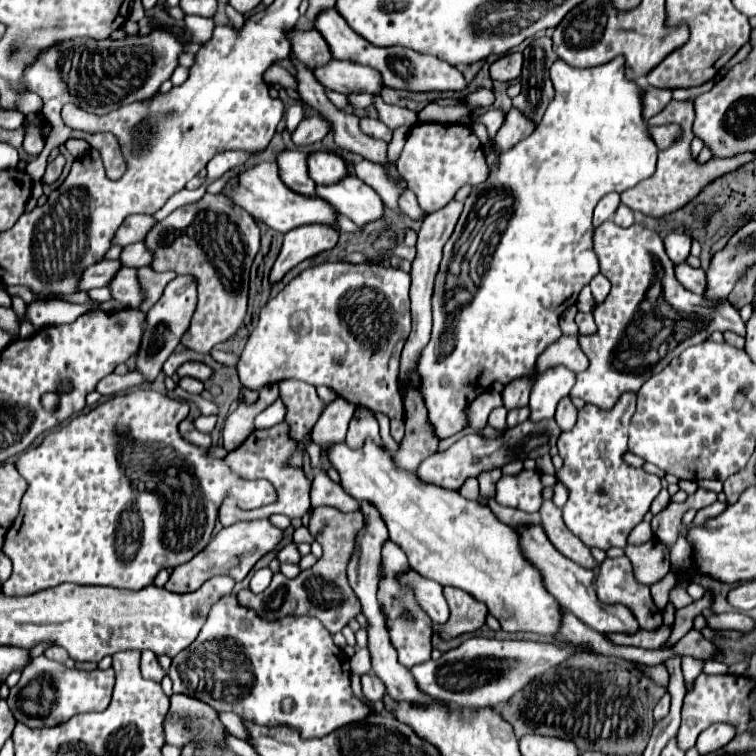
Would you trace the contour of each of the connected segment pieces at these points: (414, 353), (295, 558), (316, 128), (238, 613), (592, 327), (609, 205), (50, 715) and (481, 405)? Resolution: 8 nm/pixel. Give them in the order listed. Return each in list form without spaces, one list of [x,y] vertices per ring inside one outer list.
[[[452,199],[444,209],[426,215],[422,229],[418,233],[418,253],[416,259],[412,263],[412,289],[410,289],[410,299],[412,299],[412,333],[404,345],[402,351],[402,361],[400,361],[400,379],[410,379],[410,381],[418,381],[418,377],[412,373],[414,367],[414,359],[418,359],[418,351],[426,345],[426,339],[430,337],[430,299],[432,299],[432,289],[434,289],[434,277],[438,273],[438,265],[442,259],[442,247],[446,243],[446,239],[452,235],[454,225],[458,221],[458,215],[462,213],[462,203]]]
[[[296,543],[286,545],[286,547],[278,553],[278,561],[280,561],[280,563],[294,563],[294,565],[298,565],[298,563],[300,563],[300,557],[302,557],[302,555],[300,555]]]
[[[312,115],[312,117],[306,117],[300,121],[296,131],[292,133],[292,141],[294,141],[294,145],[302,145],[302,147],[314,145],[314,143],[320,143],[330,131],[332,131],[332,127],[324,117]]]
[[[234,593],[224,595],[224,597],[220,597],[220,599],[214,603],[214,607],[210,609],[208,619],[206,619],[202,631],[198,633],[198,639],[196,639],[190,647],[186,647],[184,651],[180,651],[180,653],[172,659],[172,665],[170,665],[170,669],[168,669],[168,677],[170,677],[172,683],[174,683],[174,693],[184,693],[184,695],[190,695],[190,697],[194,697],[194,699],[200,699],[200,701],[208,703],[208,705],[210,705],[212,709],[216,709],[216,711],[228,711],[228,709],[230,709],[230,711],[234,711],[236,715],[240,715],[240,717],[244,717],[244,719],[250,719],[250,721],[254,721],[254,723],[262,723],[262,725],[282,725],[282,723],[286,723],[288,727],[298,727],[298,729],[302,731],[302,735],[306,735],[306,737],[324,737],[324,735],[328,735],[330,731],[334,731],[334,729],[338,729],[338,727],[342,727],[342,725],[346,725],[346,723],[364,719],[364,717],[370,713],[370,709],[368,709],[360,699],[356,699],[354,693],[352,693],[352,689],[350,689],[350,665],[348,665],[346,653],[344,653],[340,647],[334,645],[330,633],[326,631],[326,627],[324,627],[318,619],[308,617],[308,615],[298,617],[298,619],[288,619],[288,617],[264,619],[264,617],[260,617],[254,609],[240,605]]]
[[[578,313],[576,325],[578,325],[578,335],[594,335],[596,333],[596,323],[594,323],[592,313]]]
[[[610,193],[606,197],[602,197],[594,209],[594,227],[600,227],[604,221],[608,221],[614,211],[618,209],[620,205],[620,195],[618,193]]]
[[[40,655],[22,671],[18,685],[10,689],[10,695],[6,701],[16,721],[28,727],[54,727],[54,725],[66,723],[70,717],[78,713],[104,711],[110,703],[112,687],[114,687],[112,669],[106,669],[106,671],[68,669],[62,663],[50,661],[44,655]]]
[[[486,391],[484,395],[480,395],[468,409],[468,419],[470,419],[470,427],[474,429],[484,429],[488,423],[488,415],[492,409],[500,407],[500,393],[498,391]]]

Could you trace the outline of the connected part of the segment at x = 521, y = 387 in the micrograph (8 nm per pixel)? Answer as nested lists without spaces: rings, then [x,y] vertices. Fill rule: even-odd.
[[[534,377],[532,379],[518,379],[514,383],[508,383],[504,387],[504,393],[502,393],[504,407],[510,411],[510,409],[518,409],[522,405],[528,405],[532,383],[534,383]]]

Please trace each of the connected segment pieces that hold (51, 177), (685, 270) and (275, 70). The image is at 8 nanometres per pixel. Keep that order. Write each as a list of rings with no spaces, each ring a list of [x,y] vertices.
[[[58,155],[54,161],[50,161],[48,163],[48,167],[46,167],[46,173],[42,175],[42,183],[54,183],[58,177],[60,177],[60,173],[62,173],[62,169],[64,169],[64,157],[62,155]]]
[[[680,263],[680,265],[674,265],[674,273],[676,273],[676,279],[688,291],[692,291],[696,295],[702,295],[702,287],[706,285],[706,273],[704,273],[704,269],[694,269],[688,263]]]
[[[278,65],[268,67],[268,71],[266,71],[264,79],[266,79],[266,83],[268,83],[268,85],[278,83],[278,85],[282,85],[282,87],[292,87],[292,89],[296,89],[296,85],[294,85],[294,83],[296,83],[296,81],[294,81],[294,77],[292,77],[292,75],[288,75],[288,73],[286,73],[286,69],[282,69],[282,67],[278,67]]]

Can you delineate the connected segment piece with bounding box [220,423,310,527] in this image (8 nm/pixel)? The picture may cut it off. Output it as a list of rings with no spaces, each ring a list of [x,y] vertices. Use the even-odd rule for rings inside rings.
[[[278,423],[264,431],[252,431],[252,435],[238,449],[228,453],[226,463],[234,473],[238,473],[240,477],[248,477],[248,479],[268,479],[274,485],[278,499],[276,499],[276,503],[270,503],[270,505],[264,505],[264,507],[252,509],[252,511],[238,511],[238,507],[234,507],[234,505],[222,507],[220,523],[224,527],[230,527],[232,523],[238,523],[238,521],[264,519],[274,513],[282,513],[290,519],[304,517],[304,513],[310,509],[310,481],[304,477],[302,469],[294,469],[294,467],[286,465],[286,459],[294,453],[294,447],[296,447],[296,441],[292,441],[288,437],[288,429],[290,427],[286,427],[286,423]]]

